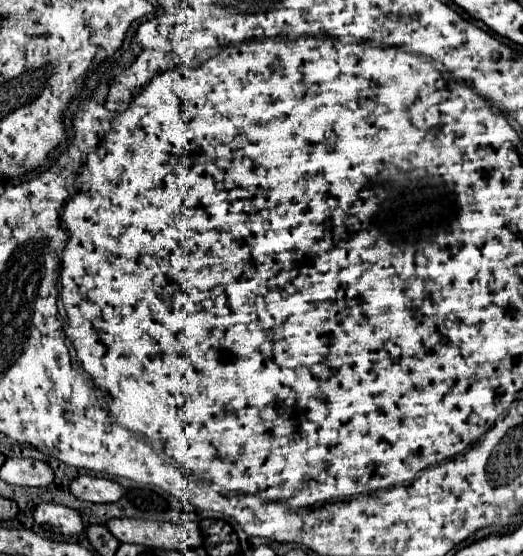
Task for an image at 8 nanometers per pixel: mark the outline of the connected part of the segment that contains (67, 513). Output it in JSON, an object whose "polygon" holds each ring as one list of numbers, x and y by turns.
{"polygon":[[39,504,35,508,35,522,45,530,63,536,79,536,83,532,83,522,77,510,59,504]]}

